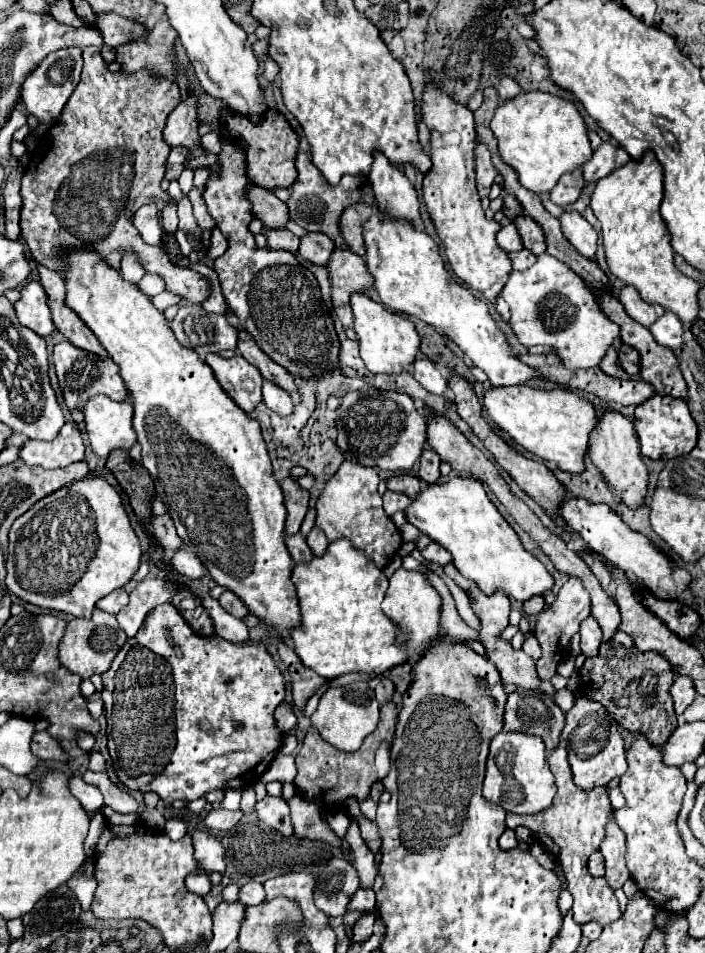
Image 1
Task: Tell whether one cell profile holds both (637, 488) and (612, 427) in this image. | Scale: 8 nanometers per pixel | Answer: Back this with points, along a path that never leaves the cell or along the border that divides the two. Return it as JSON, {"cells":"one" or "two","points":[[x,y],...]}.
{"cells":"one","points":[[638,487]]}

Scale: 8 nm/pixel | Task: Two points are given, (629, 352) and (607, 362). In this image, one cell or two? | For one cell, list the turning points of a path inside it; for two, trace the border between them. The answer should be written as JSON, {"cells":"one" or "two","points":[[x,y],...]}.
{"cells":"two","points":[[617,347],[620,365],[624,368],[624,371],[626,371],[626,373],[629,373],[633,378]]}

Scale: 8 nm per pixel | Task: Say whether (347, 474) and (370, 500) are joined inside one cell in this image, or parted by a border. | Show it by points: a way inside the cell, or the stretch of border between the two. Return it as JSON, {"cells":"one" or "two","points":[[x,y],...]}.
{"cells":"one","points":[[347,498]]}

